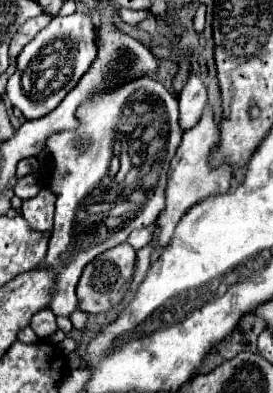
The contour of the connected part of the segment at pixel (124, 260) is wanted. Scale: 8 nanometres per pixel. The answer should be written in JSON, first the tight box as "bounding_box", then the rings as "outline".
{"bounding_box":[76,243,136,315],"outline":[[[120,243],[120,245],[104,251],[102,255],[98,255],[94,261],[90,261],[84,267],[84,273],[82,273],[80,283],[76,287],[78,307],[84,313],[100,315],[100,313],[108,313],[112,307],[120,305],[122,299],[130,293],[134,265],[136,265],[136,251],[128,243]]]}

